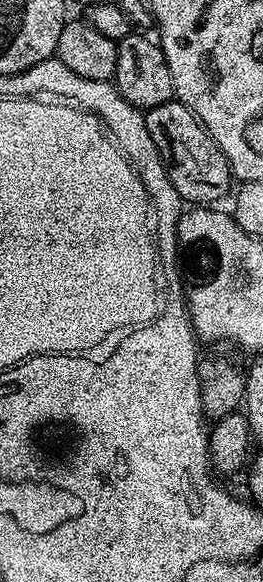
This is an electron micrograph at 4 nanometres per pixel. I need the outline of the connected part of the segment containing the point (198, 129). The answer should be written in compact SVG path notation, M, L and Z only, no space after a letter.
M171 101L149 108L145 112L148 133L162 154L164 169L176 193L190 205L214 205L217 199L231 194L230 162L218 147L218 142L206 132L206 127L183 103Z

